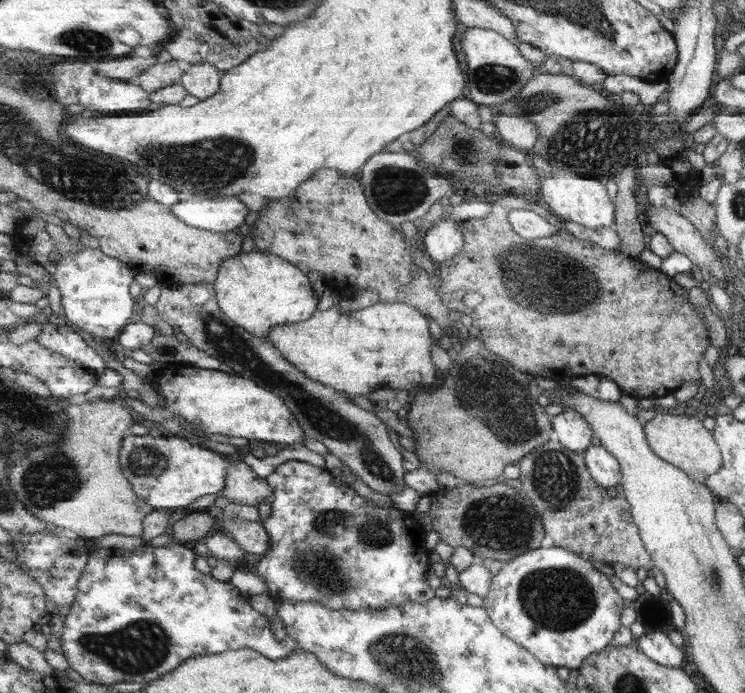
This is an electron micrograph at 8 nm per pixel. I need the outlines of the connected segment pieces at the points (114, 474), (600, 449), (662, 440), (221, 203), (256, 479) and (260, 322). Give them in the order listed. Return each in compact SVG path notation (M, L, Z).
M123 398L106 402L101 399L93 402L76 400L65 407L65 412L71 417L71 422L61 442L53 446L35 448L33 452L30 450L23 459L13 463L10 468L9 480L12 482L17 498L25 504L27 510L31 510L41 520L82 539L93 540L109 534L142 537L144 518L156 508L136 493L120 461L125 430L131 428L133 421L136 422L133 420L131 408L125 406Z
M591 445L583 455L589 472L601 486L613 488L624 480L619 459L603 445Z
M663 412L657 414L651 421L647 421L644 429L652 449L661 458L673 463L673 466L684 470L695 482L705 483L707 478L723 468L726 453L717 441L717 437L703 426L699 418L675 416L675 414Z
M236 196L179 201L171 210L189 226L221 233L245 224L249 214L249 207Z
M240 458L232 459L232 465L228 468L228 484L220 492L220 496L225 496L229 501L236 503L242 510L259 506L272 498L274 488L266 478L260 475Z
M249 246L221 266L214 286L221 311L241 329L263 339L268 339L273 327L305 322L319 308L319 296L300 267L276 254Z

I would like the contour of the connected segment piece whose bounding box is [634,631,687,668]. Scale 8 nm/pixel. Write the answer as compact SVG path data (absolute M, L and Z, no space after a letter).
M653 631L653 633L641 635L634 641L645 654L649 655L649 658L663 666L681 668L685 662L687 655L683 647L675 646L665 632Z

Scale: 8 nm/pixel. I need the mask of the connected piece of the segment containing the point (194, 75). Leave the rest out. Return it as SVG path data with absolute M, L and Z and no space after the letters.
M203 61L190 64L189 72L183 76L181 84L188 90L188 94L205 100L220 89L223 74L217 70L214 64Z

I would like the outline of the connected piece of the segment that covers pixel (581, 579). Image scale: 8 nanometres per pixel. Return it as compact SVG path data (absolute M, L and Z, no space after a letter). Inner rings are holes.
M552 546L531 550L521 557L505 561L504 567L494 575L491 592L484 598L484 607L493 622L517 644L532 651L547 666L580 669L591 656L613 644L619 632L625 600L613 588L607 574L599 572L589 559L563 547Z

